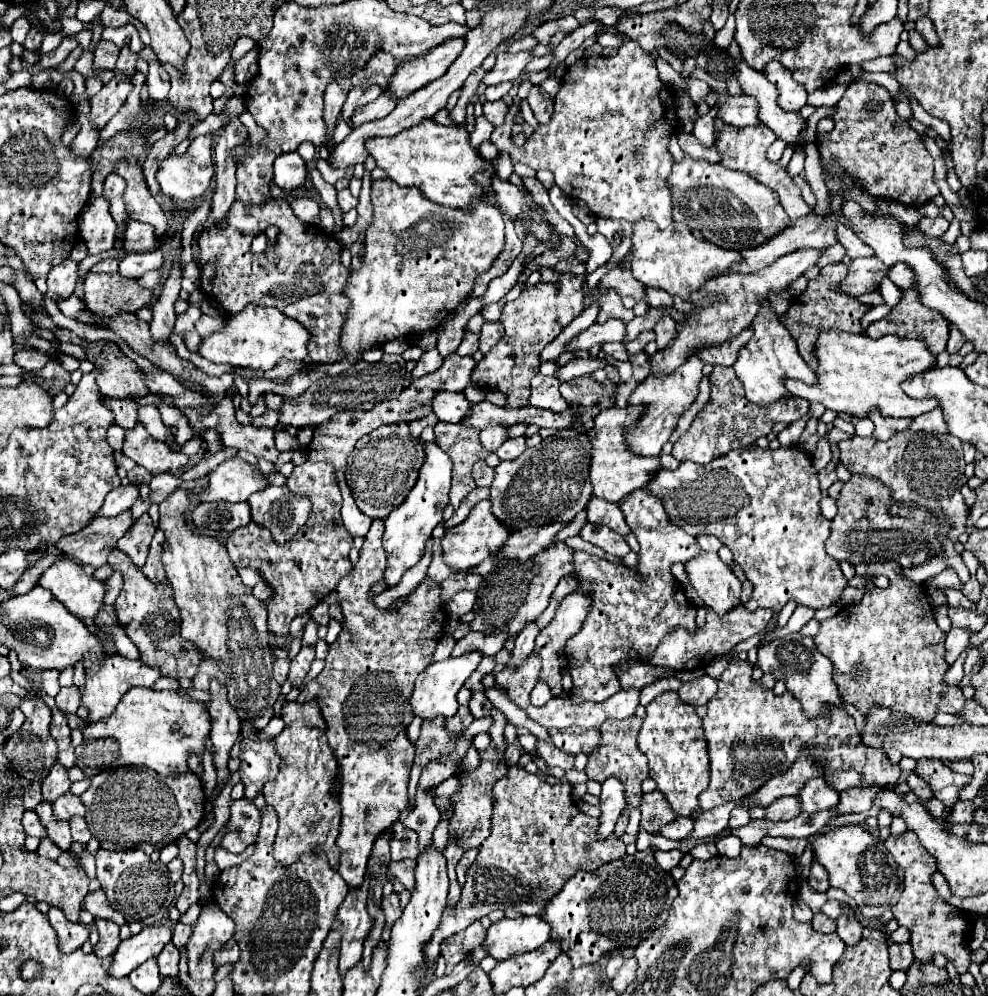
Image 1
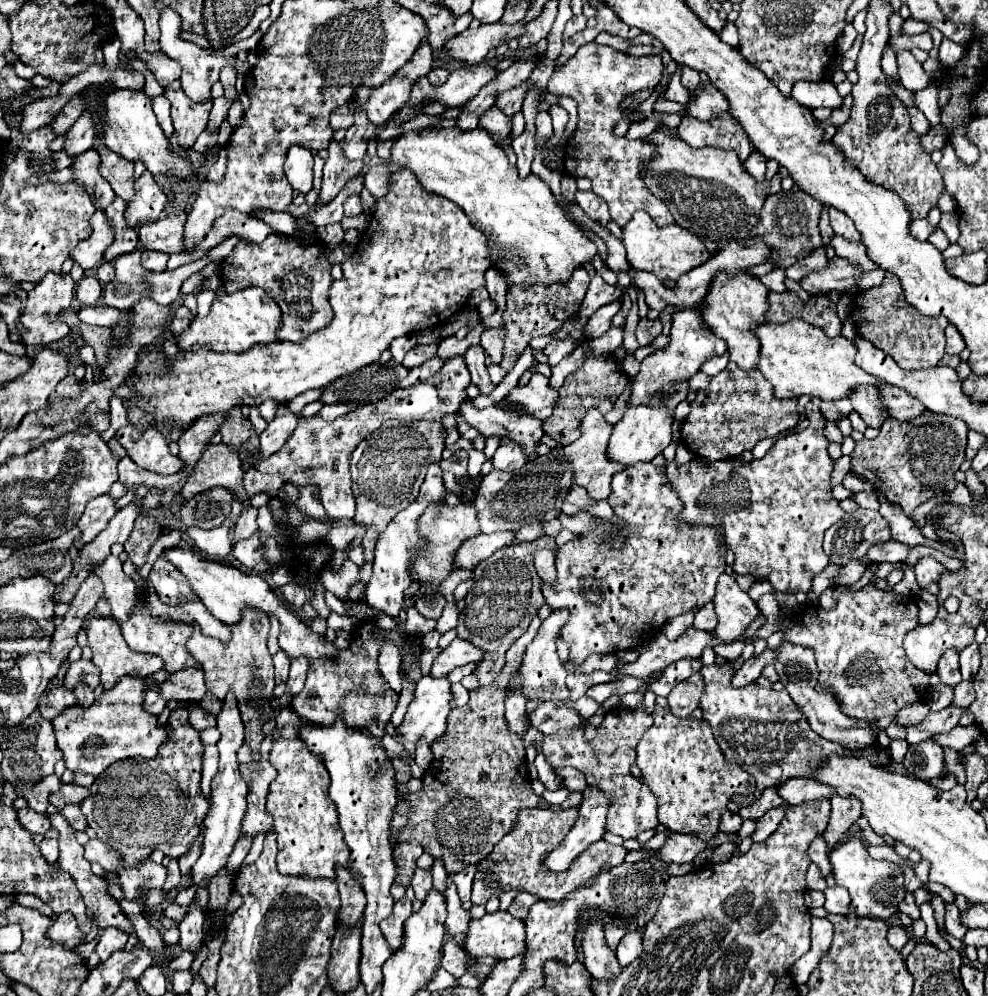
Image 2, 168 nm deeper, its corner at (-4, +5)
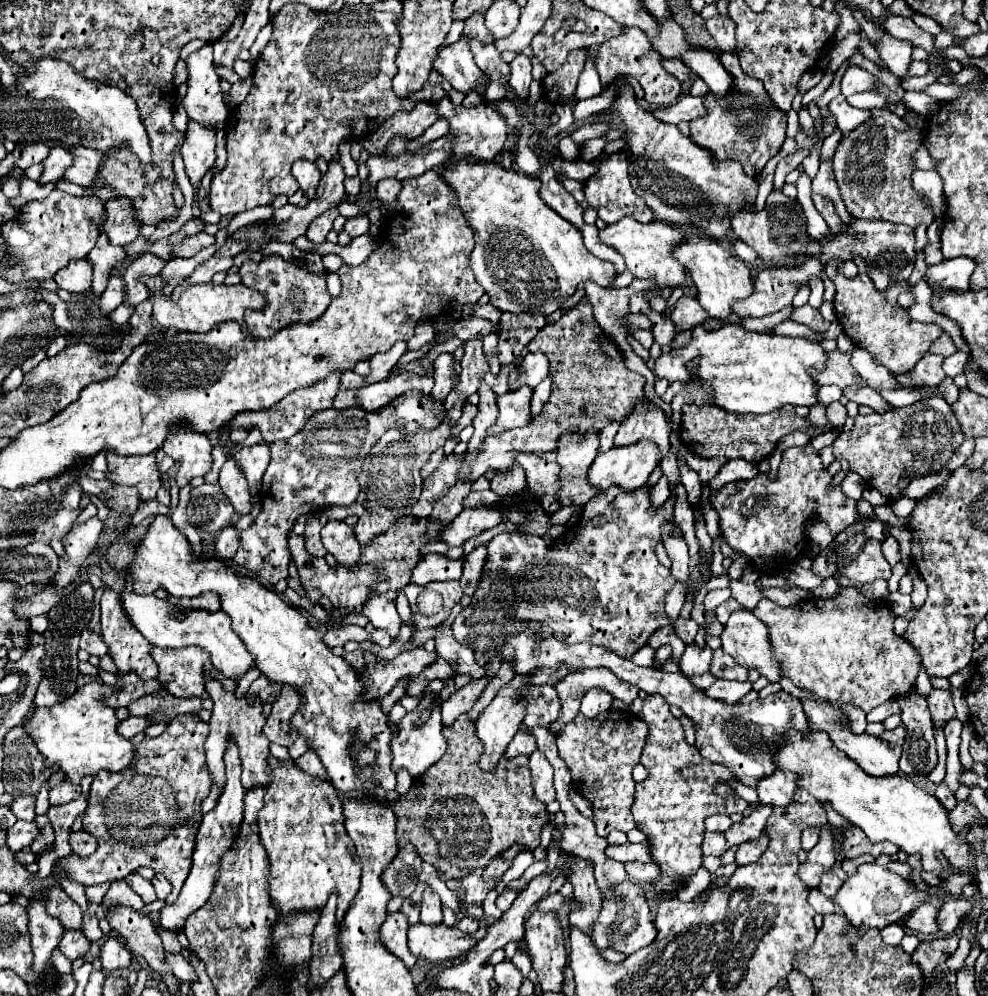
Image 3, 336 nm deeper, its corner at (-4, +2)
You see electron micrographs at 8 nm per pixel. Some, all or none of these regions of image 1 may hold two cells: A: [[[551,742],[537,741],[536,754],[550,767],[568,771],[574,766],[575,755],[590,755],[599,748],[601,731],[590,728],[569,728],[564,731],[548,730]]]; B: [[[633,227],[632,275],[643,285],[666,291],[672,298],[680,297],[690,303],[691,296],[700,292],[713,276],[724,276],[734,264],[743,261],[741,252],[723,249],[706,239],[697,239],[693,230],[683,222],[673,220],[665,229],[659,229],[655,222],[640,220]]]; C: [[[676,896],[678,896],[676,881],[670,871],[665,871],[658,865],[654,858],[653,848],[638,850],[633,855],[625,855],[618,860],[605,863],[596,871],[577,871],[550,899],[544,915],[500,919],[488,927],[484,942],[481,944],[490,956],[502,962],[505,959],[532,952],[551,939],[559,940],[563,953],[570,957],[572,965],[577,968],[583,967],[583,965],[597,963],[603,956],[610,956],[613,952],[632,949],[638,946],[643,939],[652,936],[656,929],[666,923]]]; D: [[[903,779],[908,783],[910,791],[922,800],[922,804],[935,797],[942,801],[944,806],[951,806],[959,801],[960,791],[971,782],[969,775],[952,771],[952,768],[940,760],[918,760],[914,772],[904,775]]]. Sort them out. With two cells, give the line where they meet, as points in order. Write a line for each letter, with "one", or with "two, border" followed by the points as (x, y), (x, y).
A: two, border (551, 741), (558, 748), (569, 752), (573, 756)
B: one
C: two, border (540, 916), (551, 927), (551, 938)
D: two, border (914, 772), (917, 772), (928, 783), (933, 790), (934, 796)

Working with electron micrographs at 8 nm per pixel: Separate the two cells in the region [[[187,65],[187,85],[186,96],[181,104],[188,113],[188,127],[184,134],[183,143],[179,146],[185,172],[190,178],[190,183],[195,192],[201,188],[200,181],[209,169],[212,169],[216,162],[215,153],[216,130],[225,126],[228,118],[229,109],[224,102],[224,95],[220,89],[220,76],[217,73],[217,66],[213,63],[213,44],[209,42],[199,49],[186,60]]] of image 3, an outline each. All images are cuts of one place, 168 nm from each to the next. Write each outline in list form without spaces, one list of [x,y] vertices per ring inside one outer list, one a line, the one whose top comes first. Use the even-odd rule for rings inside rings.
[[[209,42],[186,60],[186,96],[181,104],[189,119],[202,125],[223,128],[229,109],[220,89],[220,76],[213,63],[213,44]]]
[[[188,118],[188,127],[184,134],[183,143],[179,146],[185,172],[195,192],[201,188],[200,181],[216,162],[215,153],[217,128],[202,125]]]

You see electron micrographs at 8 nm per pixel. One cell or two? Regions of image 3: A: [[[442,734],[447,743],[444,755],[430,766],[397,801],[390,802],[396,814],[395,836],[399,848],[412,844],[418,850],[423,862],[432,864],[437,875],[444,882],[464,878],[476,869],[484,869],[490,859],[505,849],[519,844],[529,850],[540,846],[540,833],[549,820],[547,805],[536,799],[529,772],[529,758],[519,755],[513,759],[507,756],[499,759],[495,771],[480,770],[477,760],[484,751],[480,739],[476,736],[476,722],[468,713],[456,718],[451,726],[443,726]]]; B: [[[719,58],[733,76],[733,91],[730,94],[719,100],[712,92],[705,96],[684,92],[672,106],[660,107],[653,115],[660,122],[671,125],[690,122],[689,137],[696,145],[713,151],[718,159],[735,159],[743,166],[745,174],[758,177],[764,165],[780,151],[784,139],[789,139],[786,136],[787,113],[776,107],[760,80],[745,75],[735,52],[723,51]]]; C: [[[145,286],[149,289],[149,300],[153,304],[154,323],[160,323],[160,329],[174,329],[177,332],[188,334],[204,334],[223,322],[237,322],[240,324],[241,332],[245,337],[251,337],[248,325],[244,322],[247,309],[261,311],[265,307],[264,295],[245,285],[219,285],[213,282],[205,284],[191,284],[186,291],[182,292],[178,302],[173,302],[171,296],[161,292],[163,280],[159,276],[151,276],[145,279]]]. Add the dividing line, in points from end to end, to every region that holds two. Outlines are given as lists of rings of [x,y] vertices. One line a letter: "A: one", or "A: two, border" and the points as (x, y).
A: one
B: two, border (705, 96), (703, 101), (706, 109), (705, 113), (694, 118), (691, 122)
C: one

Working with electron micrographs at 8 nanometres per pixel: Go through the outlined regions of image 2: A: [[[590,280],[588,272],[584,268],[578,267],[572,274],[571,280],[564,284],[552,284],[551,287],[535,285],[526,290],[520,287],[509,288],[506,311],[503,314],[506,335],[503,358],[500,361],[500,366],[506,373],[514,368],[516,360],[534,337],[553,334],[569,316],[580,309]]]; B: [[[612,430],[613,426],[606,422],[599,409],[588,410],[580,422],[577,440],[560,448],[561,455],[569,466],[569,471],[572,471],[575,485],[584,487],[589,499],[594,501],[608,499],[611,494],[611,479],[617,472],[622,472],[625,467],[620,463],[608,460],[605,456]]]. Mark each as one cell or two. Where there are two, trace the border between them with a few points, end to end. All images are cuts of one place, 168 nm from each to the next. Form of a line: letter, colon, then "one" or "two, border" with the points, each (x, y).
A: one
B: one

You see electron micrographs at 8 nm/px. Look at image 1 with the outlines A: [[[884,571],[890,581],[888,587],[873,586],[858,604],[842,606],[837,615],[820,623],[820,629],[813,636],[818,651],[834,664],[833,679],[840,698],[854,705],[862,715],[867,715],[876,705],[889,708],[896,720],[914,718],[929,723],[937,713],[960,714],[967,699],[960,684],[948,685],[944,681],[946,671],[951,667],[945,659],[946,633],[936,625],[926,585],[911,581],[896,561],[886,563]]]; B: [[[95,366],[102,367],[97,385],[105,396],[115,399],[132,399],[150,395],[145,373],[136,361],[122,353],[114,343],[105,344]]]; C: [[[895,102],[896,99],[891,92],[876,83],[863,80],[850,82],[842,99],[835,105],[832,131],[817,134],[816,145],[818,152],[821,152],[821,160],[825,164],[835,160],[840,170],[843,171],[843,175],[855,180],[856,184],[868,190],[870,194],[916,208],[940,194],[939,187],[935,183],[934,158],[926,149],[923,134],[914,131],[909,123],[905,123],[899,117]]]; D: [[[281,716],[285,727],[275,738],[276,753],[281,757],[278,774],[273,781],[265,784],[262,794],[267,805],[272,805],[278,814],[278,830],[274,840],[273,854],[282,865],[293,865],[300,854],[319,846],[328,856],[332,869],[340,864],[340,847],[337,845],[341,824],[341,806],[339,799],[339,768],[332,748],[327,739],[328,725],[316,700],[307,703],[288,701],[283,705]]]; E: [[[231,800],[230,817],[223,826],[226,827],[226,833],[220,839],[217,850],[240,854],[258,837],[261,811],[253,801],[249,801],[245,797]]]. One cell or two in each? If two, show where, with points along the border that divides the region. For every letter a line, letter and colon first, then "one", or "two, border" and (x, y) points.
A: one
B: one
C: one
D: one
E: one

